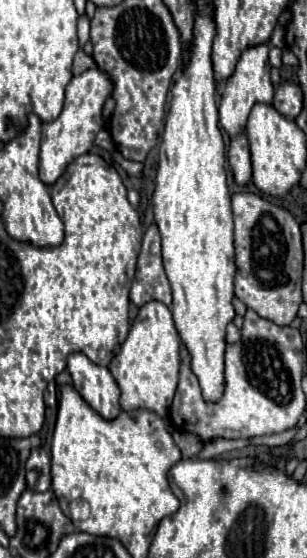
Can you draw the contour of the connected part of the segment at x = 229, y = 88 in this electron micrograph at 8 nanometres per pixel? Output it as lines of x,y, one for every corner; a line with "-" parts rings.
260,43
242,51
234,73
224,83
224,93
220,97
220,125
232,137
246,127
246,119
254,103
272,103
272,83
270,83
270,63
268,63
268,43

